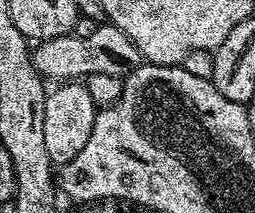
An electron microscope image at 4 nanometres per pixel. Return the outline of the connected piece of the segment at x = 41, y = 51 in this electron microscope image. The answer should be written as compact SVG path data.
M107 21L96 29L96 33L93 33L89 35L86 39L84 37L76 37L73 33L69 35L61 35L60 37L56 37L55 39L44 39L41 40L33 48L32 51L33 57L34 57L34 64L36 65L36 69L39 71L41 75L43 75L47 80L50 79L58 79L54 81L82 81L85 80L87 76L90 76L92 74L110 74L110 75L118 75L121 77L125 77L127 75L131 75L137 67L143 66L144 60L142 57L142 54L140 53L140 49L136 49L136 45L132 45L132 41L128 41L128 37L126 36L125 33L123 33L122 30L119 29L119 27L114 26L113 23Z

